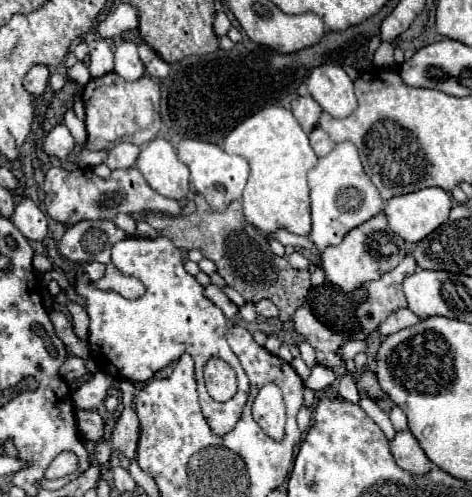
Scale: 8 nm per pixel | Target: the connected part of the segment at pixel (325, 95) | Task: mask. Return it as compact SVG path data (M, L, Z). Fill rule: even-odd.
M322 64L320 68L314 68L306 86L322 110L336 118L344 118L356 108L354 86L342 66Z

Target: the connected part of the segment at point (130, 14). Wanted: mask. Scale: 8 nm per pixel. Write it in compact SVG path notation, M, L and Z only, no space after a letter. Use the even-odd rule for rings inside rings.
M121 3L104 22L98 24L96 32L102 38L114 38L114 36L128 30L134 30L134 28L138 28L136 8L132 8L130 4Z

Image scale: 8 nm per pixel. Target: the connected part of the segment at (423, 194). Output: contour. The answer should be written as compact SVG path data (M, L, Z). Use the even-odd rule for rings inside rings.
M424 188L420 192L396 196L386 202L388 226L406 242L420 242L448 220L452 196L442 188Z

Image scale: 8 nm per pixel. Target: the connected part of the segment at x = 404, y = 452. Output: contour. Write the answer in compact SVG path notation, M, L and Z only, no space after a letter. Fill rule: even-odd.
M398 432L394 440L390 440L390 450L396 458L396 464L414 476L426 474L432 468L432 462L410 432Z

